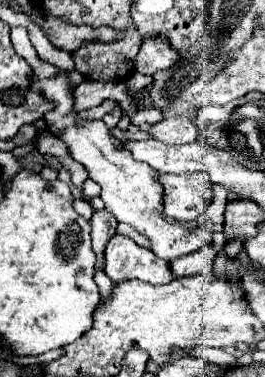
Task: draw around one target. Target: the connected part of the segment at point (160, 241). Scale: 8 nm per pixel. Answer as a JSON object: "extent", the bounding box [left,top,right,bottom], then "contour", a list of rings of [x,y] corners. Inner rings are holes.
{"extent":[33,72,211,260],"contour":[[[59,72],[57,76],[49,80],[35,80],[33,90],[39,90],[47,100],[55,102],[55,108],[45,114],[45,120],[49,122],[51,134],[61,134],[65,144],[71,150],[71,156],[81,162],[89,178],[95,180],[101,186],[101,200],[105,202],[105,210],[111,212],[117,222],[131,224],[135,230],[145,234],[151,240],[151,250],[163,258],[163,260],[175,260],[185,254],[197,252],[201,246],[211,242],[211,236],[205,228],[199,224],[189,222],[177,222],[173,218],[163,216],[161,208],[161,196],[163,188],[157,182],[157,172],[149,168],[145,162],[133,160],[129,152],[117,152],[117,138],[109,134],[109,128],[103,122],[83,122],[81,126],[75,124],[75,112],[73,112],[73,92],[69,88],[69,80],[65,72]]]}

